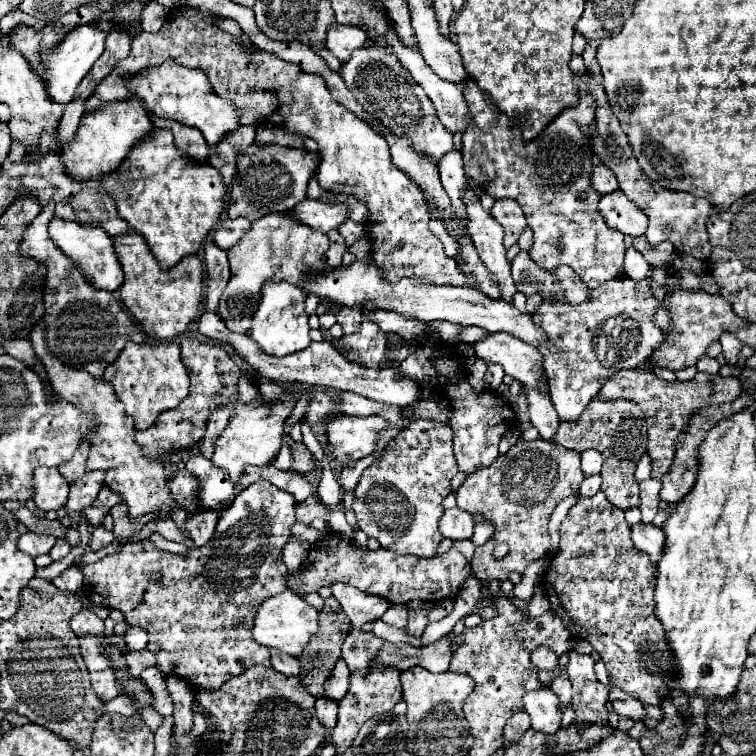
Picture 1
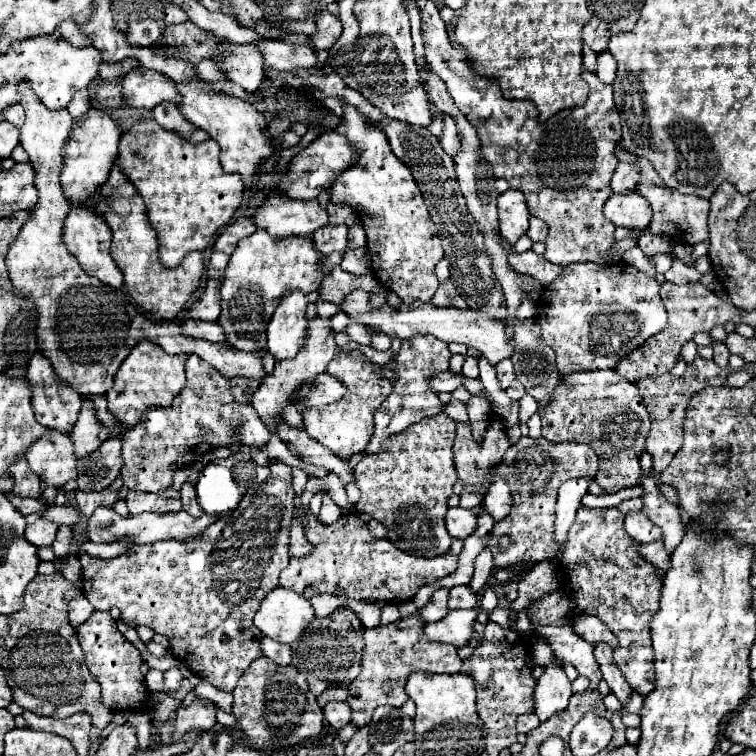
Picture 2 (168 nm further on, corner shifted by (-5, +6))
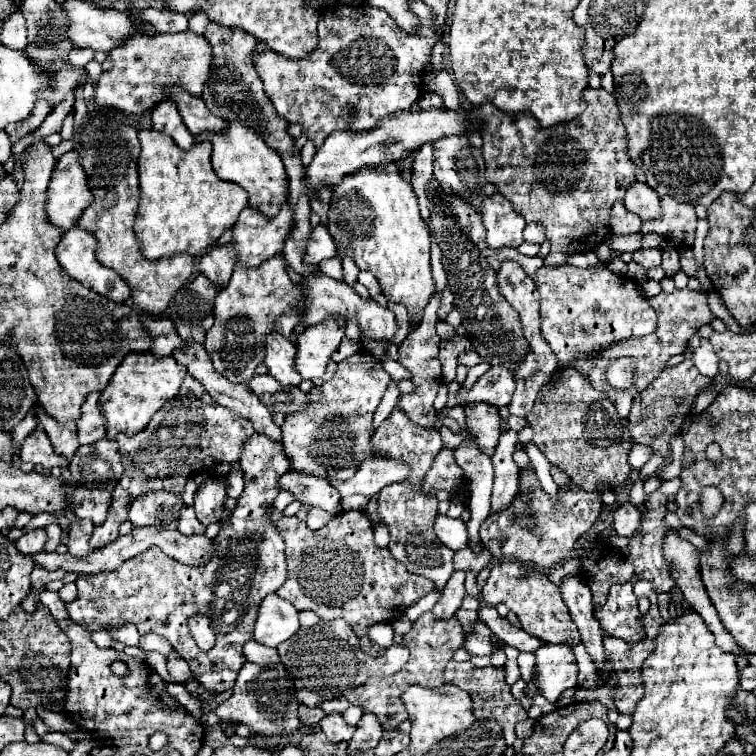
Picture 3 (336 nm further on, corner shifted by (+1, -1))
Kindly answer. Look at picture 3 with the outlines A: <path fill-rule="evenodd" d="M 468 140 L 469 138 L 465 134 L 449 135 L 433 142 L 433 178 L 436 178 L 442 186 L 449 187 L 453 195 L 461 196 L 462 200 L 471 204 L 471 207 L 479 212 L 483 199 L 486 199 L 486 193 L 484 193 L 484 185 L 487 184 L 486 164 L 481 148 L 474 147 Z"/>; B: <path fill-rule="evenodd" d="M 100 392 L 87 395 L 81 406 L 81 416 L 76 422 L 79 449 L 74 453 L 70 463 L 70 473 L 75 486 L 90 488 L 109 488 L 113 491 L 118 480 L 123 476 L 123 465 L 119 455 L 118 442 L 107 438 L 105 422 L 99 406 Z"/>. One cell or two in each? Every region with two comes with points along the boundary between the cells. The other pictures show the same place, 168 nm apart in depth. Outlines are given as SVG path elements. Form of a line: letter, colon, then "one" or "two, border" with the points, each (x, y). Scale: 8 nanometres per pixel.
A: one
B: two, border (106, 438), (104, 437), (92, 444), (79, 446)

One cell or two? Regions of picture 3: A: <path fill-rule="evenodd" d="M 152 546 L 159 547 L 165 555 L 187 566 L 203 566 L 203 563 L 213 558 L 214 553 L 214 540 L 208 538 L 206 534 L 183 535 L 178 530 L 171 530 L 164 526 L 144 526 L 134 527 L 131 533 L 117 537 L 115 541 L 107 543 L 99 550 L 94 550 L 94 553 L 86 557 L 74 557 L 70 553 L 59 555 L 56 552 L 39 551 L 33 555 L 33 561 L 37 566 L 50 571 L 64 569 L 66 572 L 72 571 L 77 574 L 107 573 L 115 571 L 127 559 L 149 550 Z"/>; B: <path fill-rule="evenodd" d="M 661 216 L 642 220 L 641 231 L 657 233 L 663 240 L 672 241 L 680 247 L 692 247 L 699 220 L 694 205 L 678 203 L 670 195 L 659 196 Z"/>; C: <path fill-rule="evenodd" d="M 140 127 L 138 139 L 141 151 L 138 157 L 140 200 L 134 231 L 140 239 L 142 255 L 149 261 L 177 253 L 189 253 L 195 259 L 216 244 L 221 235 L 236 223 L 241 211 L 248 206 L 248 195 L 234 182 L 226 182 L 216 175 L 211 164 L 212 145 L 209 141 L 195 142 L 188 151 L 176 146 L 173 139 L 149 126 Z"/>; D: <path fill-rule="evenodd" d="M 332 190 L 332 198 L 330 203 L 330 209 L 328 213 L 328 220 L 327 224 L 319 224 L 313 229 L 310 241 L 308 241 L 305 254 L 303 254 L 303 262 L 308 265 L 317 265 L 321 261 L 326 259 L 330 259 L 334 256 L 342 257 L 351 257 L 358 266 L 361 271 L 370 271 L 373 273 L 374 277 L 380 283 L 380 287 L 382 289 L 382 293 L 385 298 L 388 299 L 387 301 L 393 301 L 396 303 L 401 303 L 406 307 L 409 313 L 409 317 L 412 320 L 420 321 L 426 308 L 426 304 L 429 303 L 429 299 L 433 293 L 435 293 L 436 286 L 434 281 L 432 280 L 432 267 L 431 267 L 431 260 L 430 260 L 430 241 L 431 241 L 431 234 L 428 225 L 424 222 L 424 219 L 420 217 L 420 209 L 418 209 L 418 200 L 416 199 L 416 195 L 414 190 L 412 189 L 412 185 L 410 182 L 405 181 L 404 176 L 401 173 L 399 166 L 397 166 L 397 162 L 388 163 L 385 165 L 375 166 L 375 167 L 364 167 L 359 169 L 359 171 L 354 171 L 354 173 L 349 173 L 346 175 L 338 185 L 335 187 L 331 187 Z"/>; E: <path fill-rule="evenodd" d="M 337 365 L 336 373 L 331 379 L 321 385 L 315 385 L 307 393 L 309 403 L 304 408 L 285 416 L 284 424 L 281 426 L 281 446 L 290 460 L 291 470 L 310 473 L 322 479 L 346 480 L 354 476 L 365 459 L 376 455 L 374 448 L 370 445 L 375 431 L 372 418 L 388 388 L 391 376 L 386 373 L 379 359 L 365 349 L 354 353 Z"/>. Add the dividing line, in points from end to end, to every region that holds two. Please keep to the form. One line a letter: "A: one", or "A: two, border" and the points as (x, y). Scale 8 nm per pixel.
A: one
B: one
C: one
D: two, border (326, 225), (329, 234), (335, 242), (337, 255)
E: one

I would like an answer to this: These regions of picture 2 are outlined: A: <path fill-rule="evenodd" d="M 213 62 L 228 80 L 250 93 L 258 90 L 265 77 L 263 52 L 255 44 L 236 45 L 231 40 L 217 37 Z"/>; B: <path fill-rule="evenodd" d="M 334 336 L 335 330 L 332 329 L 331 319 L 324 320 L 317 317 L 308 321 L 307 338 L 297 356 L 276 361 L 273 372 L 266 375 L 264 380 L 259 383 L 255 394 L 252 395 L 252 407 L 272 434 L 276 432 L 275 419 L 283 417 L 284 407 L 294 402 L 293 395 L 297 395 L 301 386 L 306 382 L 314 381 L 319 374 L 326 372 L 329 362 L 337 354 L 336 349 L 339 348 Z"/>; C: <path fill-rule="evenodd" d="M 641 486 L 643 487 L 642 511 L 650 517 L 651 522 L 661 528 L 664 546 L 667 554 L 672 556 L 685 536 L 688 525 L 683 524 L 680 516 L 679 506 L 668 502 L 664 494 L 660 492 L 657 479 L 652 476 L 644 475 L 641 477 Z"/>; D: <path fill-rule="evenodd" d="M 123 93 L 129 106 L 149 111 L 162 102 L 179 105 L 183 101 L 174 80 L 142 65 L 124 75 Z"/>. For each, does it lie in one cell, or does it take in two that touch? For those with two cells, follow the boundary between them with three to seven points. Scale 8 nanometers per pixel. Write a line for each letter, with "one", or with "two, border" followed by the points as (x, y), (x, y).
A: one
B: one
C: one
D: one

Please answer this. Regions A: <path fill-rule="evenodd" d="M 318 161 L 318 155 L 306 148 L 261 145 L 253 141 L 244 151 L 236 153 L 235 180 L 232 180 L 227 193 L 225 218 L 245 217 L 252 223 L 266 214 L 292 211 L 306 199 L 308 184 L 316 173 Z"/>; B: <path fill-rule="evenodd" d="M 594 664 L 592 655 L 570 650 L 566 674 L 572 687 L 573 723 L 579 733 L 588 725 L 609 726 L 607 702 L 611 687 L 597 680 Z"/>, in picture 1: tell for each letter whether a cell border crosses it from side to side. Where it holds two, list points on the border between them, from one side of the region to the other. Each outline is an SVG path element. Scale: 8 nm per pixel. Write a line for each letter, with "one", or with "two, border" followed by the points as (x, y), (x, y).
A: one
B: one

